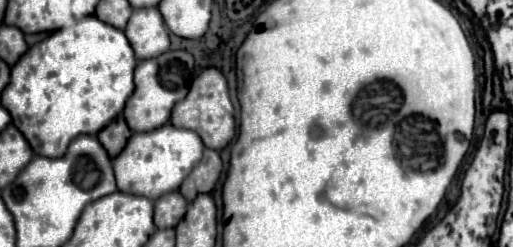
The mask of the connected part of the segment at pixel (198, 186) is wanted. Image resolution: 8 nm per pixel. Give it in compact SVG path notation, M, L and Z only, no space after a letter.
M206 148L206 150L204 150L204 158L200 160L200 164L188 174L186 182L182 182L180 194L182 194L188 202L192 202L198 194L208 194L208 192L212 192L214 184L218 182L220 170L222 170L220 154L218 154L216 150Z

